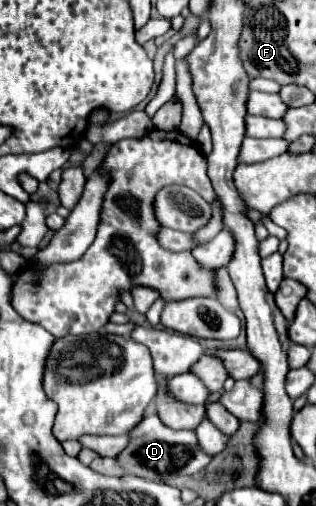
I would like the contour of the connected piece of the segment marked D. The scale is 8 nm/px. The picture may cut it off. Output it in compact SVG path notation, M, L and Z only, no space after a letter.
M150 414L130 432L130 444L118 456L118 460L128 474L142 476L148 480L166 480L176 474L186 476L204 470L210 464L212 456L200 448L194 430L172 430L162 424L156 414Z

